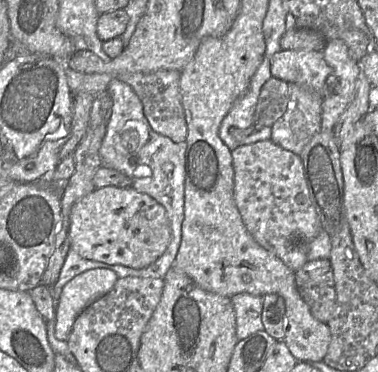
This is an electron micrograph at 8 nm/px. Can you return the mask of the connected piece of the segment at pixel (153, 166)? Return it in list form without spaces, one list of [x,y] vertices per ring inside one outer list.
[[[113,78],[108,83],[106,91],[112,99],[112,114],[107,123],[106,134],[99,149],[101,165],[115,169],[131,178],[133,189],[151,196],[165,208],[170,222],[172,237],[164,254],[154,263],[142,269],[88,260],[81,257],[71,248],[66,256],[57,281],[51,287],[52,296],[58,298],[58,300],[67,282],[75,276],[91,269],[111,269],[120,278],[149,277],[164,279],[169,269],[174,266],[181,243],[185,206],[185,155],[187,144],[186,142],[175,143],[170,138],[156,133],[151,128],[144,115],[139,97],[128,84],[117,78]]]

